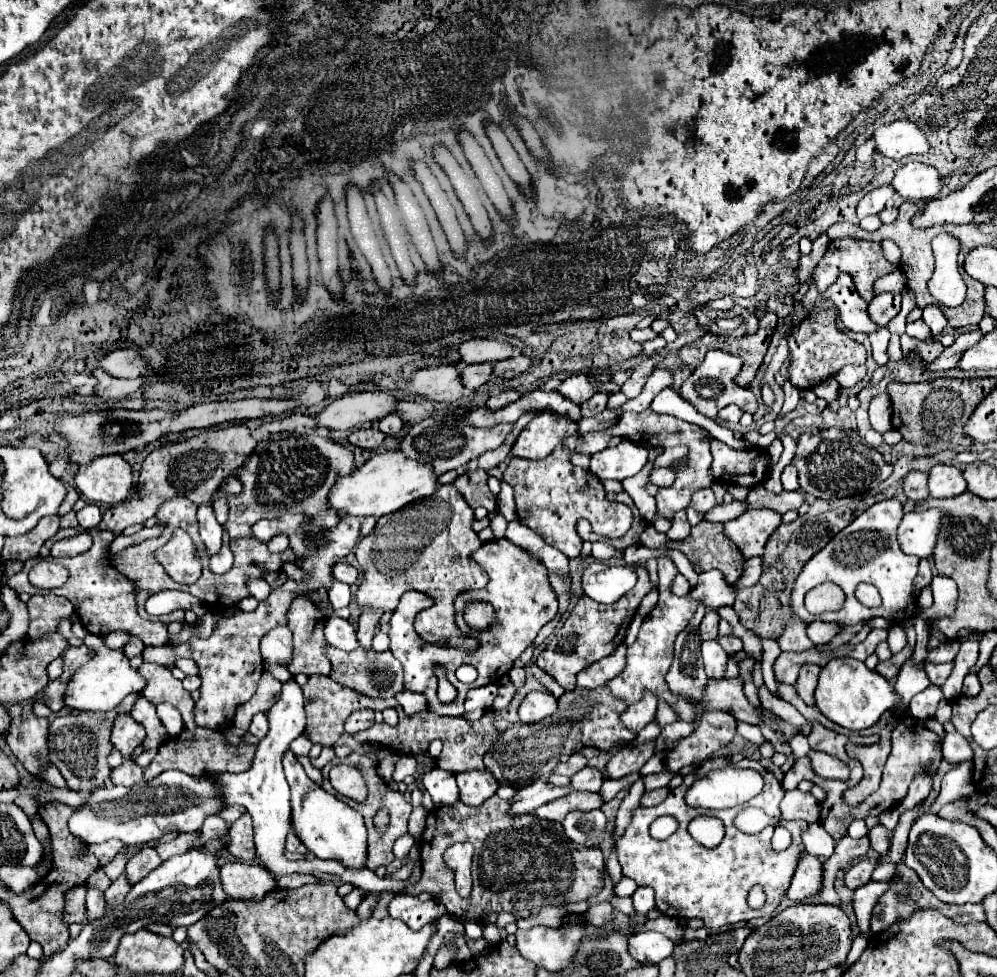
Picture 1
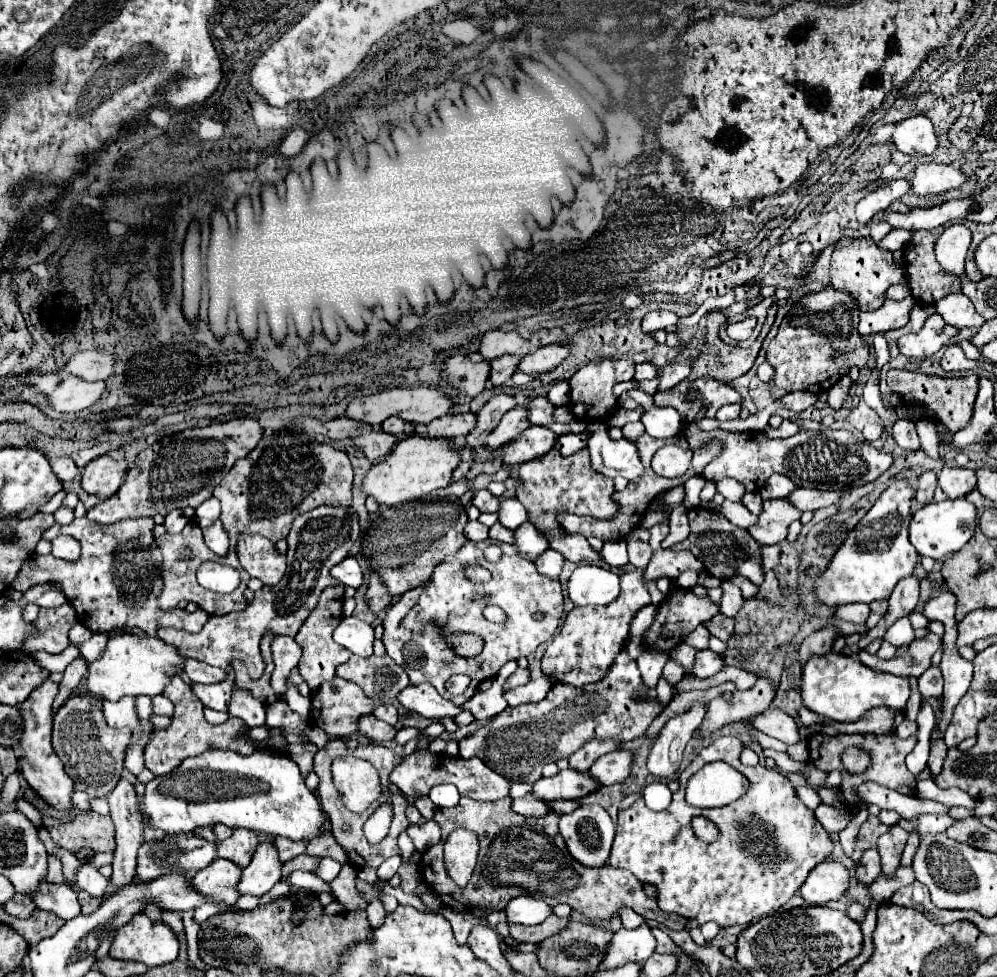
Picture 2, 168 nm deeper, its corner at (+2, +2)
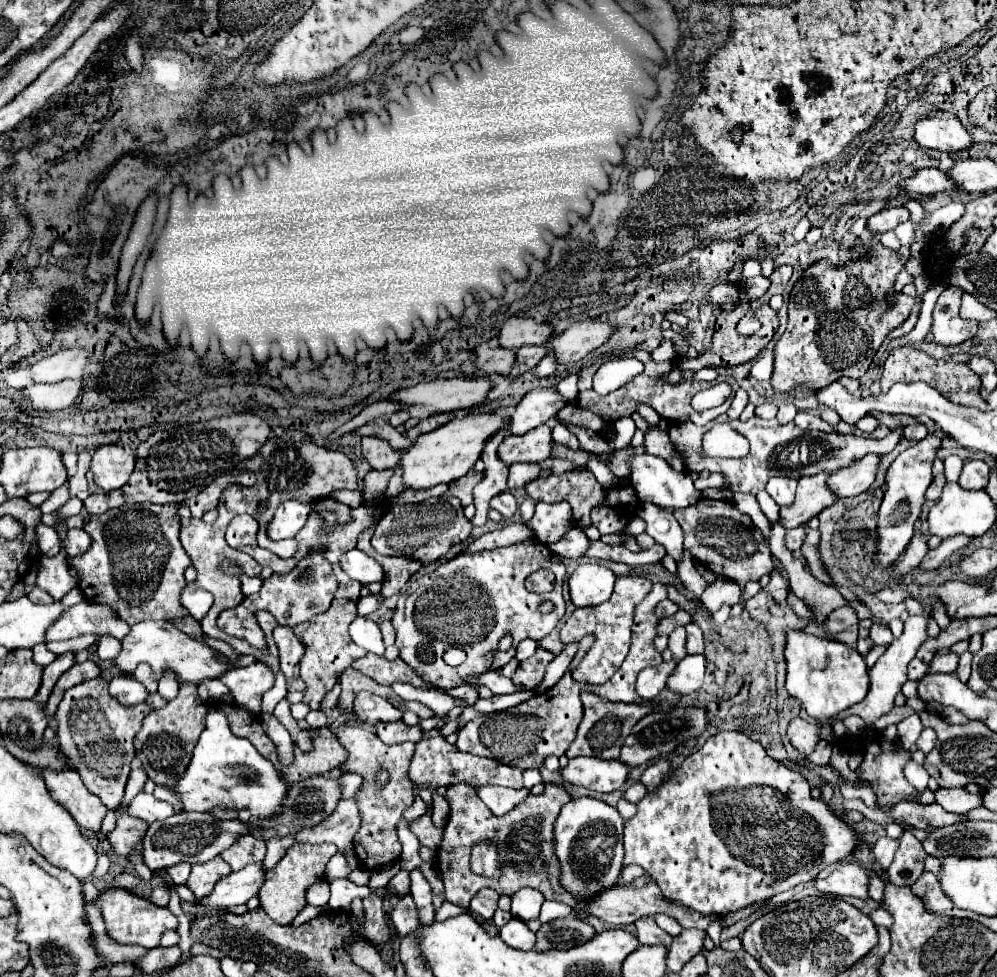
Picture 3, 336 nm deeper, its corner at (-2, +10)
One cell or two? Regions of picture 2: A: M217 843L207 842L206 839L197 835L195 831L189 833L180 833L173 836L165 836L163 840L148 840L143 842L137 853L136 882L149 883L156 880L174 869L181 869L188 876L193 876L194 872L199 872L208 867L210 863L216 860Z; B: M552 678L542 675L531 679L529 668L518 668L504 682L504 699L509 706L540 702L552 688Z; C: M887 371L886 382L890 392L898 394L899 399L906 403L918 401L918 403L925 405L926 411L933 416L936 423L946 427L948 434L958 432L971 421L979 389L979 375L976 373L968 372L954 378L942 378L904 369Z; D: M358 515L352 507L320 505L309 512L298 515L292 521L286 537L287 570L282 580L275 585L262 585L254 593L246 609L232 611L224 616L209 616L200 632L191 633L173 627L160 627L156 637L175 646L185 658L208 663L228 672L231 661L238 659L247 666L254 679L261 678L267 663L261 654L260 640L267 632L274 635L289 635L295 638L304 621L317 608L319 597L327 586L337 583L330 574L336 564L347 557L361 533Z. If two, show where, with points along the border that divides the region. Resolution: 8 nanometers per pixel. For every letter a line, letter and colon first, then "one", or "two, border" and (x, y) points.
A: one
B: two, border (531, 679), (517, 685), (504, 691)
C: one
D: one

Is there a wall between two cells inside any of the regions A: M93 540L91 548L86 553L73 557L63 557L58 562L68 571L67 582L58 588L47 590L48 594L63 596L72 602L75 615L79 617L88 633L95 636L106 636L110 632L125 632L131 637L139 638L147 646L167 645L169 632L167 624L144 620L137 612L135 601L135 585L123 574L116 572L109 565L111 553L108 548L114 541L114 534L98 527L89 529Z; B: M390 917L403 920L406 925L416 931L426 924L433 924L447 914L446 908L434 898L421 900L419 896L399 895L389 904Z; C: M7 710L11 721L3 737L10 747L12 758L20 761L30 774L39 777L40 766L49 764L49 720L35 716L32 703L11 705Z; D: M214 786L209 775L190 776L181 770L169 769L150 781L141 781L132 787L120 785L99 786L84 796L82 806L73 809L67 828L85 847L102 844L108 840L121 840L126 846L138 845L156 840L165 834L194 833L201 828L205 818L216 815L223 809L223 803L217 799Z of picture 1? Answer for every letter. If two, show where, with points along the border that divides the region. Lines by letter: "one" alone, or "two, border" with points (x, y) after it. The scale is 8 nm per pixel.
A: one
B: one
C: one
D: one

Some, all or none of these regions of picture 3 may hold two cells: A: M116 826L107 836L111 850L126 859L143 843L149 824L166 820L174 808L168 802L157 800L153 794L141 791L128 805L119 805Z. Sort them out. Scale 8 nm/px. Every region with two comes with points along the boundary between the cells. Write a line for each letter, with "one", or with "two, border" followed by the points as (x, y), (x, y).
A: two, border (119, 810), (123, 808), (130, 815), (143, 819), (148, 825)

